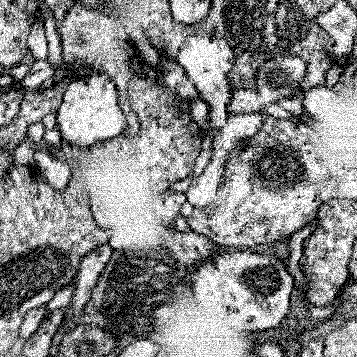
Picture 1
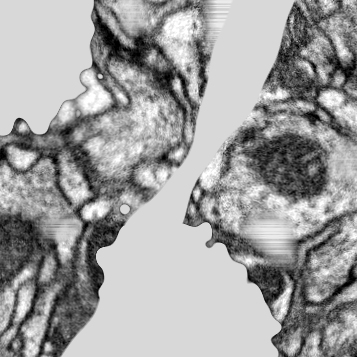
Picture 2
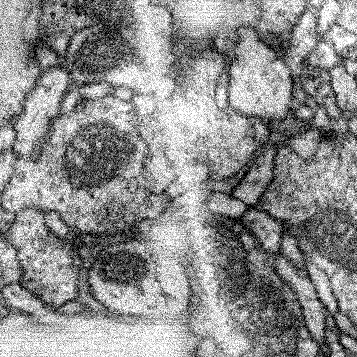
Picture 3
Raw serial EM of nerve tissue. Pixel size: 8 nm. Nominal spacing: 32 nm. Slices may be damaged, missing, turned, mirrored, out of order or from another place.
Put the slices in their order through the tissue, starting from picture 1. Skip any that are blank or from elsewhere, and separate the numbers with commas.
1, 2, 3

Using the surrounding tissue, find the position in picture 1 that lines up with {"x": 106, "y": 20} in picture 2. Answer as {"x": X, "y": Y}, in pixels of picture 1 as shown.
{"x": 134, "y": 35}

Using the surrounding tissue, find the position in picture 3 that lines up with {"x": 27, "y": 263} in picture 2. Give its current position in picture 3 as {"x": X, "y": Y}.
{"x": 315, "y": 253}

